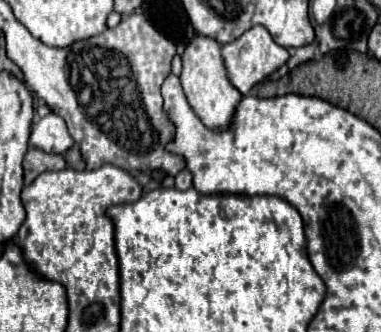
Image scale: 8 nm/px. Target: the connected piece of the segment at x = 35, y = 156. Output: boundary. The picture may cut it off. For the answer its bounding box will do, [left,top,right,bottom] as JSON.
[24,147,66,185]

